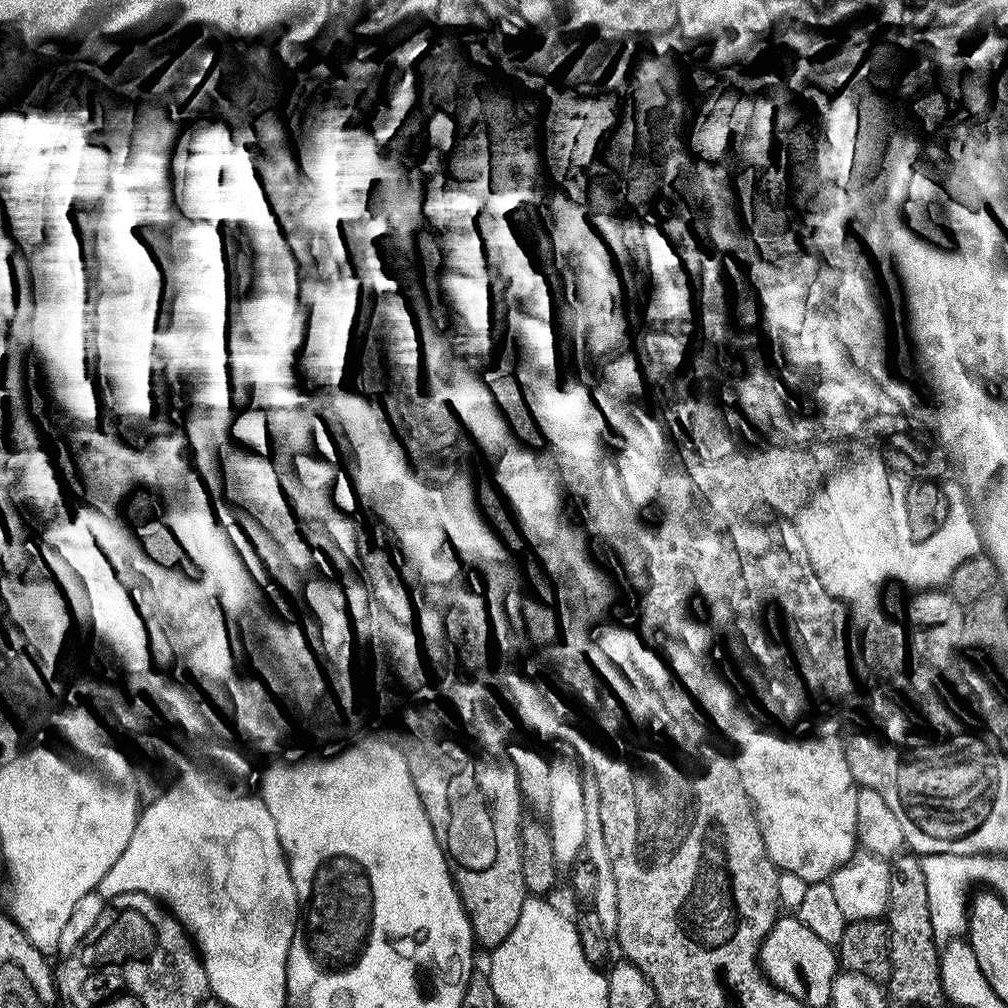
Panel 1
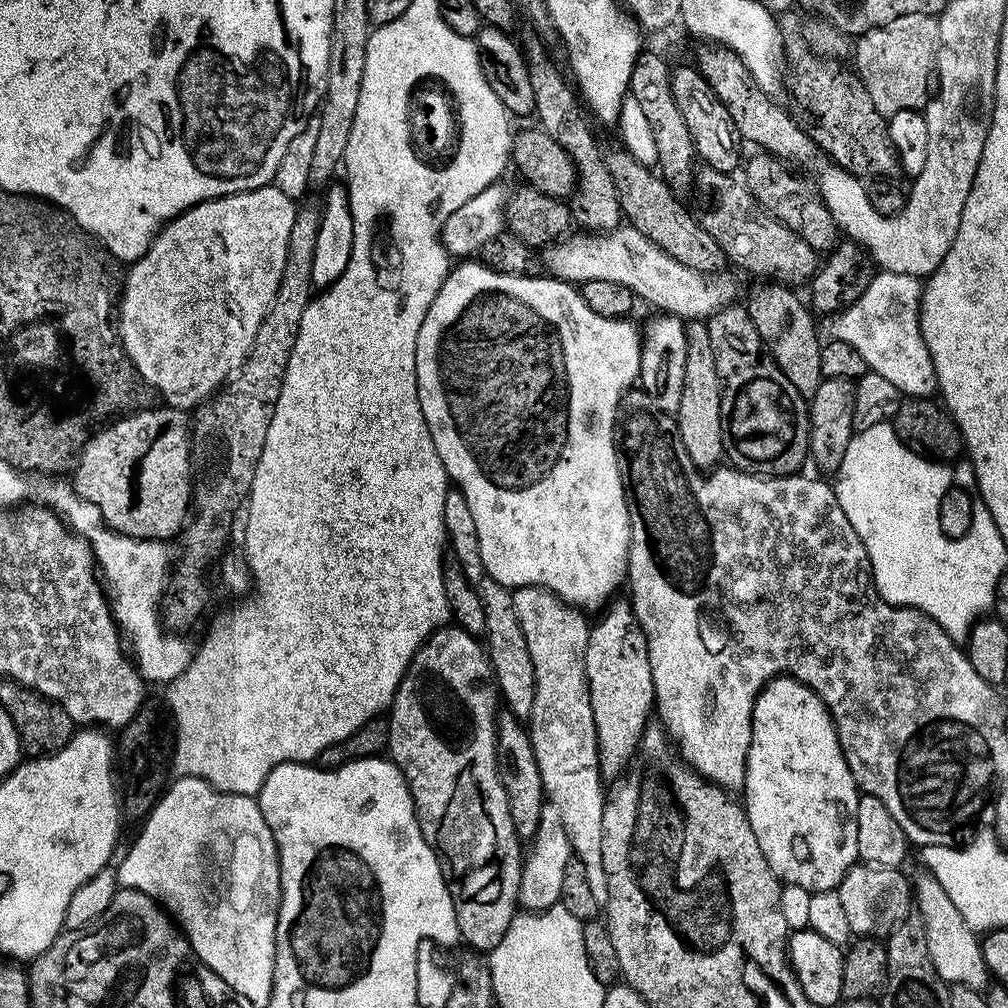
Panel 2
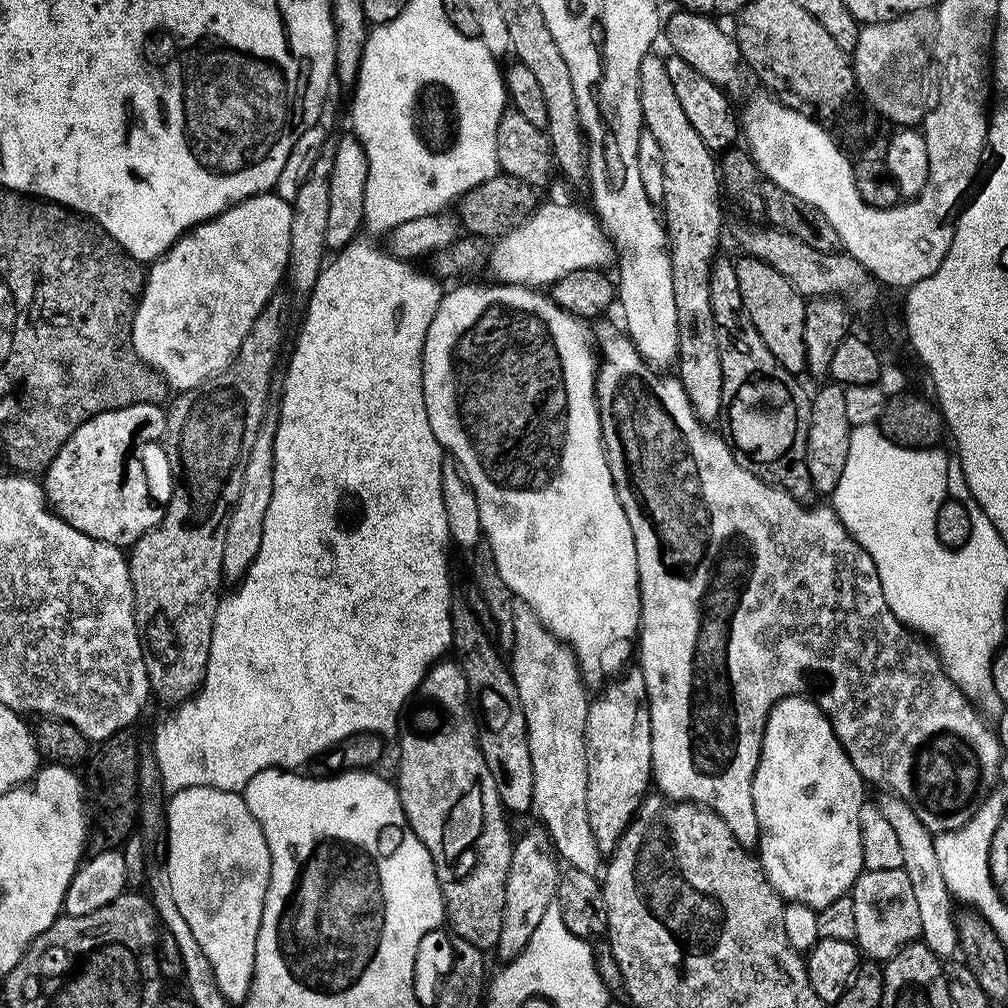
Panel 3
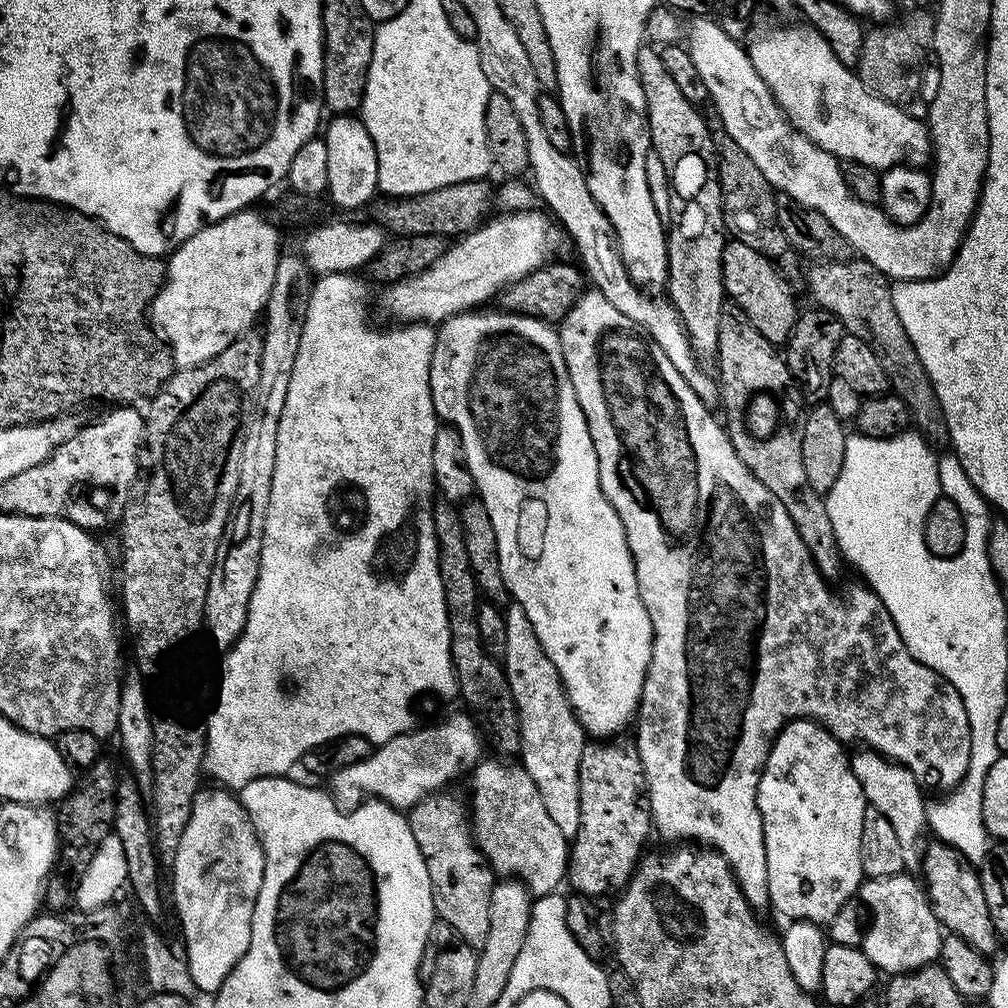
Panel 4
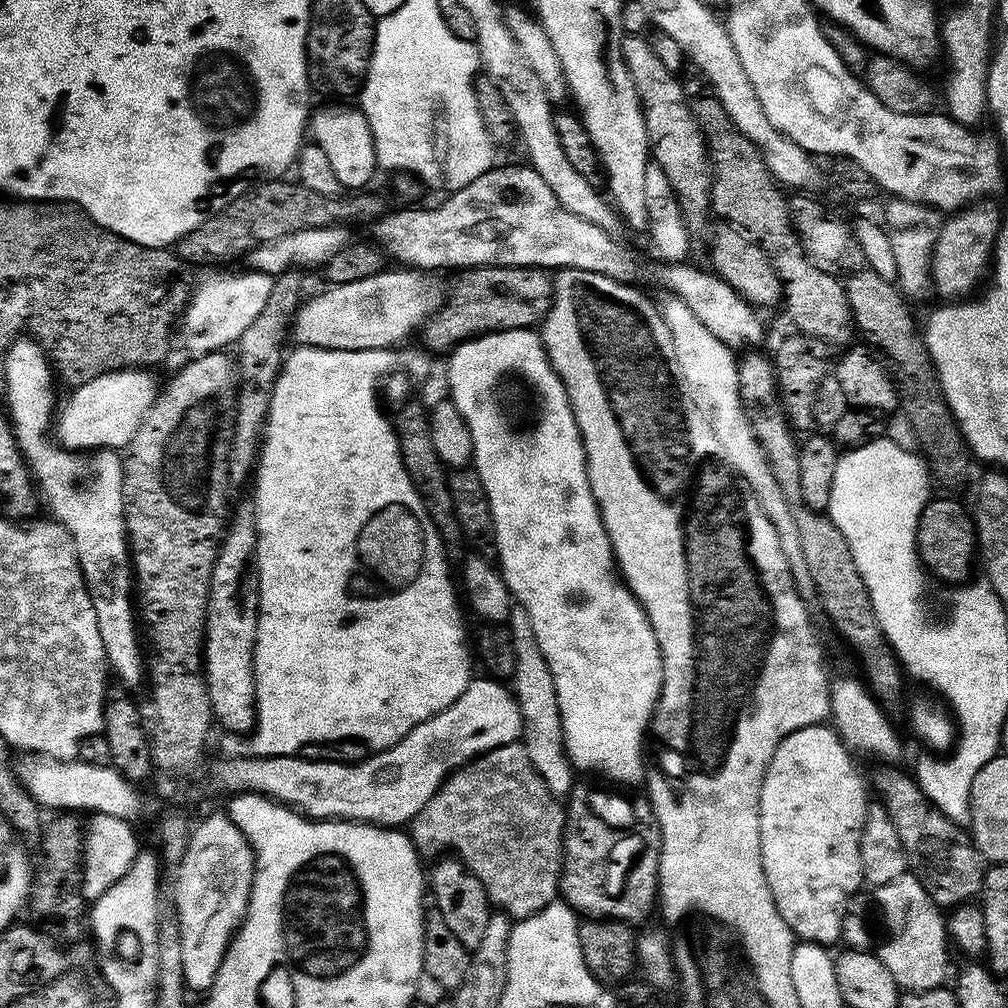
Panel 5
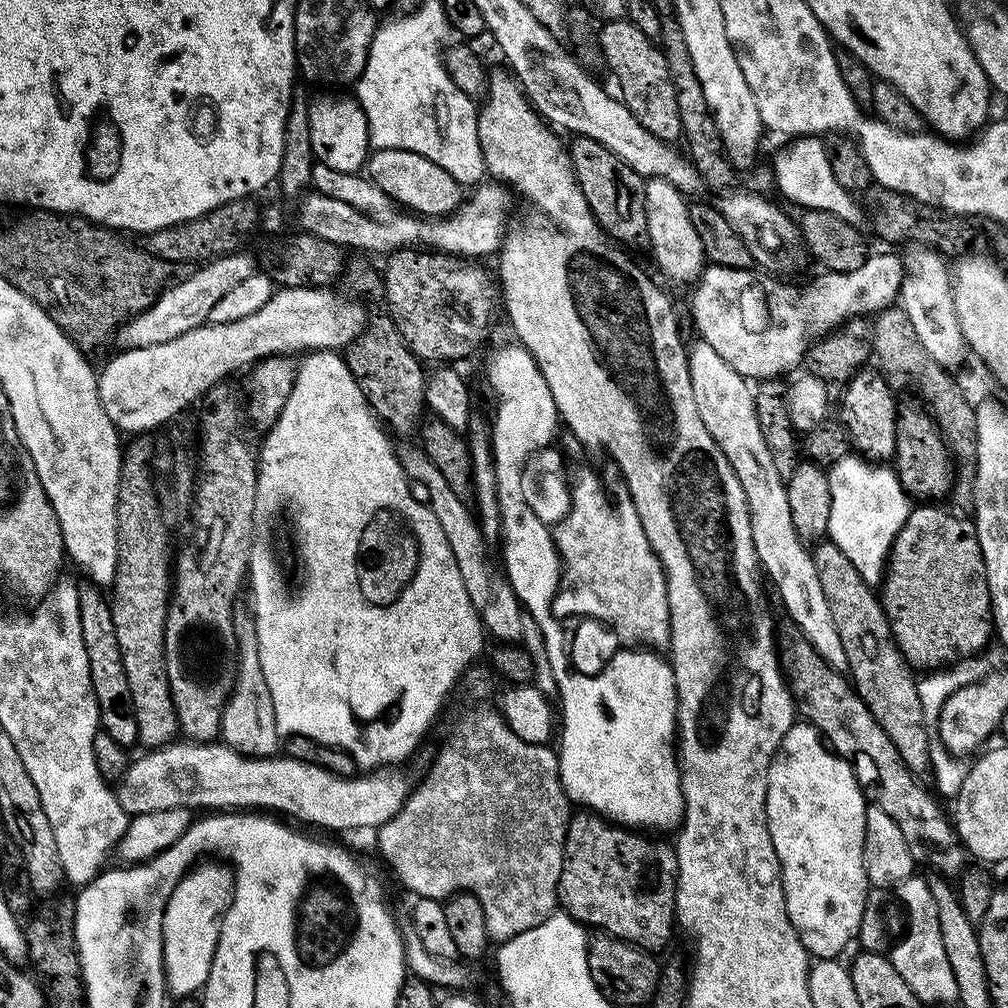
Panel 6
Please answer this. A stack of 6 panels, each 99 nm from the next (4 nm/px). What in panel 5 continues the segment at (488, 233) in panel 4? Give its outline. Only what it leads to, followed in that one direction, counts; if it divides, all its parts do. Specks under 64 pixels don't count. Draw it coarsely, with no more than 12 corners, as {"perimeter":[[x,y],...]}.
{"perimeter":[[427,273],[333,284],[295,313],[303,347],[395,347],[439,309]]}

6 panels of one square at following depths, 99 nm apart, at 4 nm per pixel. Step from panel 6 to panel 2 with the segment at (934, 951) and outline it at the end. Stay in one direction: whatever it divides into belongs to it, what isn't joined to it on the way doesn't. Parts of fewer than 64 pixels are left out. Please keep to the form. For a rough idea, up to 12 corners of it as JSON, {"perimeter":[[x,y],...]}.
{"perimeter":[[863,862],[840,876],[853,933],[884,938],[909,919],[900,868]]}

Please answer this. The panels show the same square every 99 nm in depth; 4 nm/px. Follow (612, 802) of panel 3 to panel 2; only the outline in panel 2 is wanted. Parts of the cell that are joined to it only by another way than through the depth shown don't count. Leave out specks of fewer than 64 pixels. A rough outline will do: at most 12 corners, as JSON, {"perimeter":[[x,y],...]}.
{"perimeter":[[631,599],[588,630],[586,678],[605,781],[653,715],[646,634]]}

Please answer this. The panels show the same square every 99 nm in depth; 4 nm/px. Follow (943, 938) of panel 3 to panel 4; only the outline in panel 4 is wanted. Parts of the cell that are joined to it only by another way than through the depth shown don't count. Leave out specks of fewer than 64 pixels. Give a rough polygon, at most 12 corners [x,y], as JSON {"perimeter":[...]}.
{"perimeter":[[860,750],[849,764],[890,821],[907,871],[921,869],[926,798],[913,772]]}

